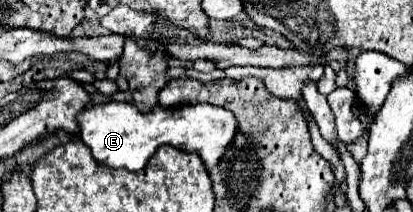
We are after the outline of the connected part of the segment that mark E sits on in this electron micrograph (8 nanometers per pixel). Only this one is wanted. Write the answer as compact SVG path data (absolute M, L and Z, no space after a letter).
M107 101L83 109L77 121L81 127L79 139L85 141L85 145L93 151L93 157L99 163L105 163L107 167L113 169L123 167L127 171L143 169L143 165L151 159L151 155L161 145L171 145L171 147L179 147L181 151L199 153L207 169L211 169L219 165L221 157L233 145L233 139L239 133L235 115L211 103L175 105L175 107L157 105L149 113L141 113L131 103Z

